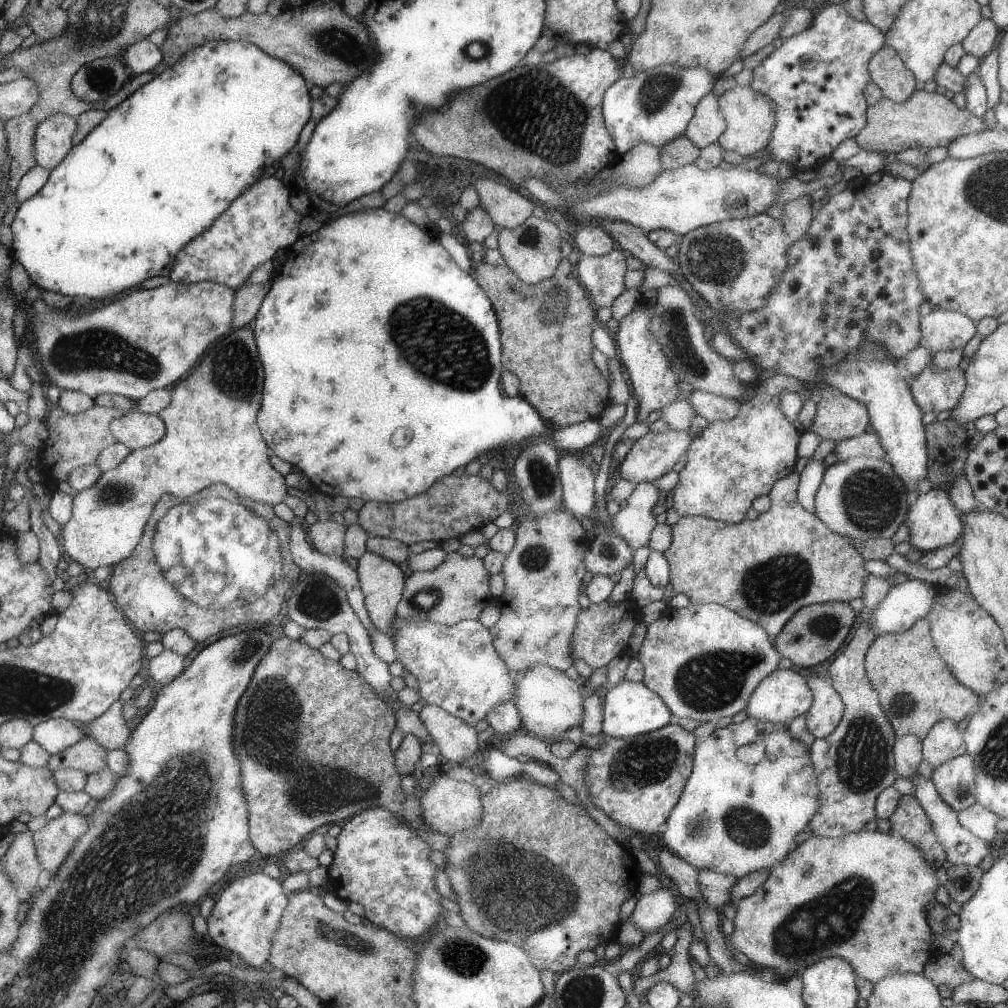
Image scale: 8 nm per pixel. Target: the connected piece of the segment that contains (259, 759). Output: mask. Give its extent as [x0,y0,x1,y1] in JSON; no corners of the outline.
[238,636,434,860]

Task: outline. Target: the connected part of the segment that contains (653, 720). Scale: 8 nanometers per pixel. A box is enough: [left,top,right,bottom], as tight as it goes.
[603,681,670,738]

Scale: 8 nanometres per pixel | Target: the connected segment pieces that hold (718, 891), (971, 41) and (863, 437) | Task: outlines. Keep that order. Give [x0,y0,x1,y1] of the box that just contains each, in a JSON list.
[[698,870,736,911],[961,19,1001,60],[833,429,886,461]]

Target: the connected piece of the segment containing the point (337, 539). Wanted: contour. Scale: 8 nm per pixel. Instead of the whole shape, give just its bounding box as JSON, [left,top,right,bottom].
[306,519,347,559]

